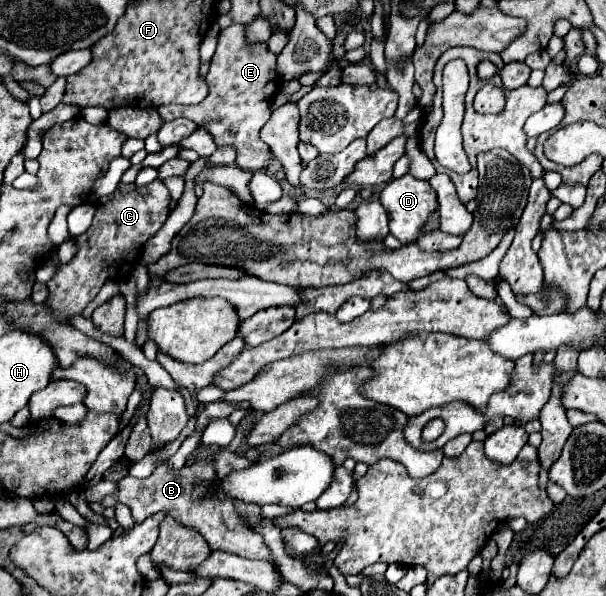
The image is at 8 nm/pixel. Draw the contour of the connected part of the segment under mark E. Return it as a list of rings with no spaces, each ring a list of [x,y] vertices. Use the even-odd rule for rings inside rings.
[[[232,24],[220,30],[218,46],[210,62],[206,82],[210,92],[204,102],[196,106],[160,106],[160,116],[164,116],[164,120],[168,122],[176,118],[190,118],[198,126],[206,128],[218,146],[236,146],[236,166],[244,170],[266,168],[272,154],[268,152],[268,144],[260,140],[260,128],[268,122],[272,114],[268,110],[268,98],[272,102],[278,92],[280,76],[276,56],[266,50],[264,42],[250,44],[246,40],[246,26]]]

